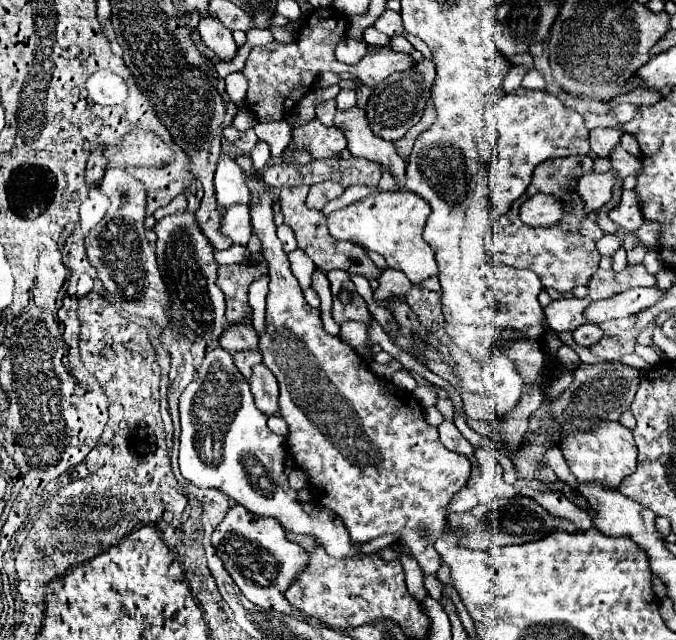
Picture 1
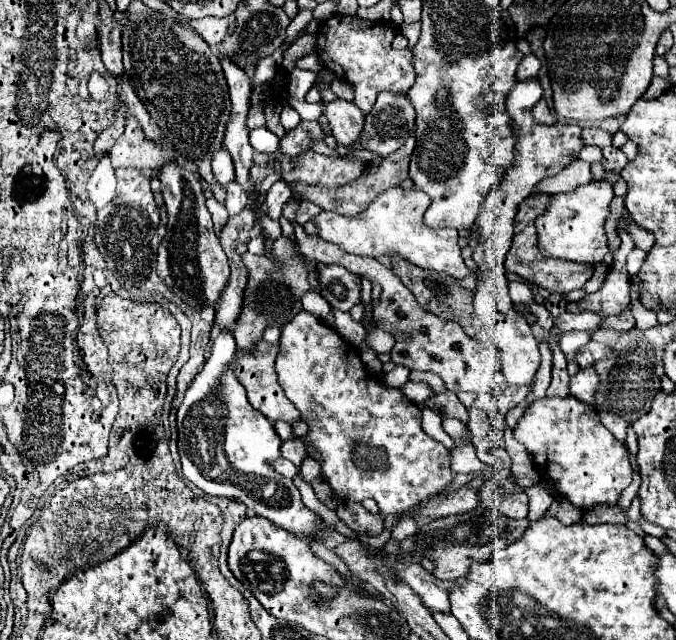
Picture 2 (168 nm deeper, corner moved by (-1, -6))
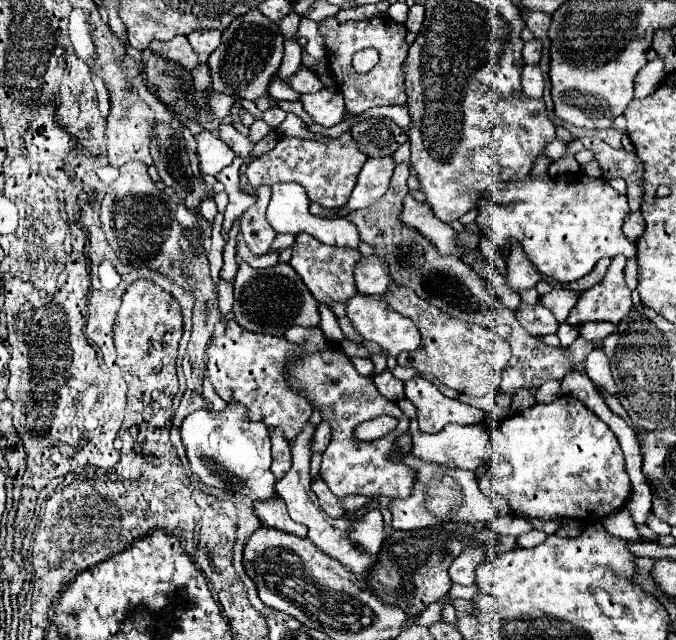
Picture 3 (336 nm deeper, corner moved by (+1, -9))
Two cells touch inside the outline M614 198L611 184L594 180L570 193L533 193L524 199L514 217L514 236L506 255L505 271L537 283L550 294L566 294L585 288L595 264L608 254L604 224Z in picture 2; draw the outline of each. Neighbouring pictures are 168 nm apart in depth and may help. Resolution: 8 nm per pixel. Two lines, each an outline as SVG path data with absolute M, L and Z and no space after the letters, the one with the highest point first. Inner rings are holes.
M594 180L570 193L552 195L547 211L535 220L538 245L543 254L584 264L598 264L608 254L608 240L604 230L609 207L614 199L613 186L605 180Z
M533 193L520 203L513 221L514 236L511 248L506 255L504 268L507 273L517 273L527 282L537 283L540 288L546 289L550 294L566 294L574 291L574 289L585 288L585 284L593 275L595 264L557 259L543 254L543 250L538 245L535 220L539 215L543 215L547 211L551 199L552 195L547 195L547 193Z

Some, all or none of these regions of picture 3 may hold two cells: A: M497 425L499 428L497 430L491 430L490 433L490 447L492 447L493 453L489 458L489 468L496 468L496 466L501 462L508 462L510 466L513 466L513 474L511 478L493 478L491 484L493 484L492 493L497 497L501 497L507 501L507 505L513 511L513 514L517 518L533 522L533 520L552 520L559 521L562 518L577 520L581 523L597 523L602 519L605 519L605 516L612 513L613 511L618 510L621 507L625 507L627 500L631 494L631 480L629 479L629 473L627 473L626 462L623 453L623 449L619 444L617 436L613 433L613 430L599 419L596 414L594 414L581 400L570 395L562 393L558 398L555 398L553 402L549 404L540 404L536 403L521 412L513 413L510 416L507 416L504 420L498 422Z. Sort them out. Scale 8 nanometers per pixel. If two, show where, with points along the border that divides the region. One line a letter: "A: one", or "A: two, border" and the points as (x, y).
A: one

